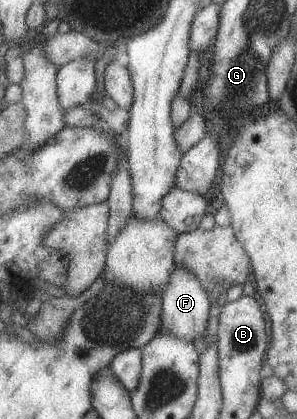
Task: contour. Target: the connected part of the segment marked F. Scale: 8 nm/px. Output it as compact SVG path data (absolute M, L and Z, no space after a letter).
M175 267L161 296L161 331L191 343L201 338L206 331L209 304L207 294L197 278L186 269Z

